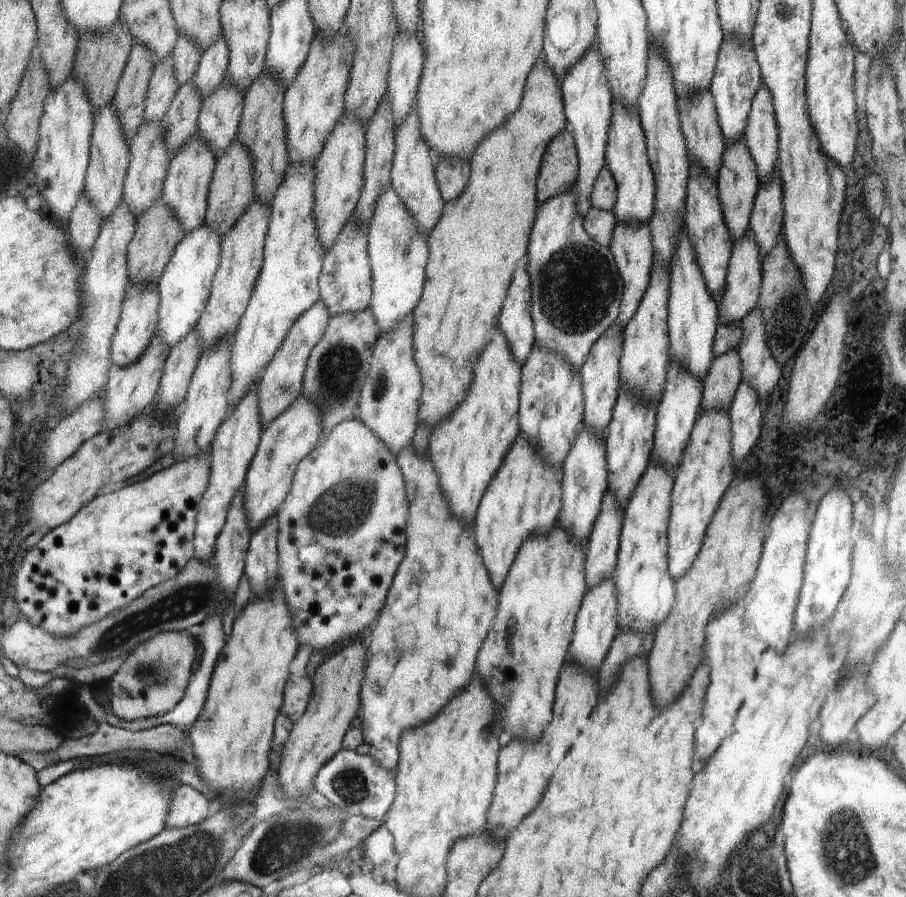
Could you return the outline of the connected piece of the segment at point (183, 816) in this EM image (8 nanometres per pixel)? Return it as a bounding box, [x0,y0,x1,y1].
[169,784,209,827]

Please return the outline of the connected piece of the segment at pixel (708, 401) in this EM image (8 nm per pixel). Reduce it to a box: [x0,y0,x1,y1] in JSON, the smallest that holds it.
[703,349,742,409]

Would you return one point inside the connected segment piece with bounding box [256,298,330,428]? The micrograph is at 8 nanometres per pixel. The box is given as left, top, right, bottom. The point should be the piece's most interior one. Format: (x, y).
(280, 384)

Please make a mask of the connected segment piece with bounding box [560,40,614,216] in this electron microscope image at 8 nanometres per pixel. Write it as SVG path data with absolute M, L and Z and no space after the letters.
M597 40L594 42L594 48L577 66L574 66L572 72L568 74L568 78L564 79L560 85L564 96L568 127L577 143L579 158L579 172L573 192L578 198L578 210L584 216L592 207L590 204L592 192L594 192L602 168L606 167L609 136L614 119L613 95L608 86L601 52L597 48Z

